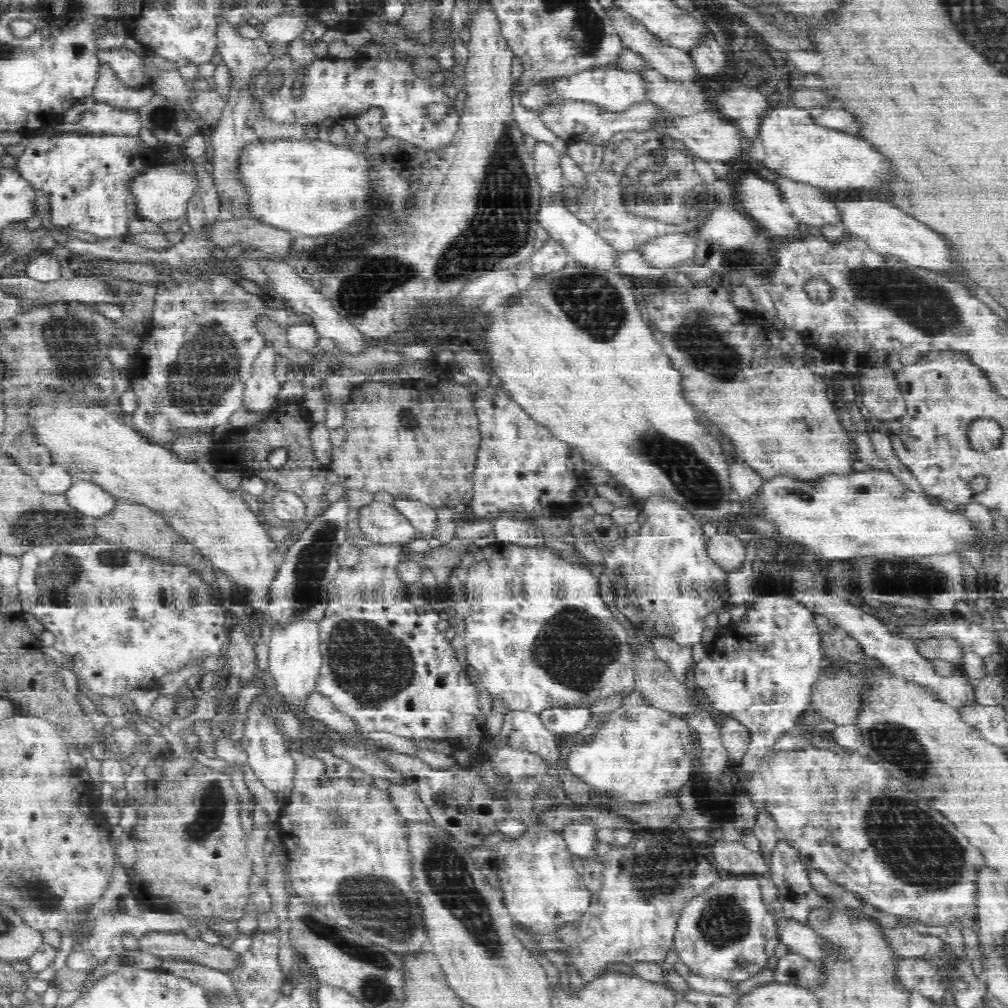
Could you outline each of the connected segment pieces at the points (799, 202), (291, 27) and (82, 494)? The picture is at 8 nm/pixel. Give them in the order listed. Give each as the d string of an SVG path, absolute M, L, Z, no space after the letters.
M784 176L778 177L775 182L782 190L783 200L792 208L794 215L815 232L844 222L836 199L832 199L832 195L826 196L820 187L794 182Z
M293 12L277 15L263 22L264 27L259 37L270 45L280 45L293 39L305 29L304 22Z
M81 479L68 490L68 502L80 512L101 517L114 510L119 500L112 492L95 482Z

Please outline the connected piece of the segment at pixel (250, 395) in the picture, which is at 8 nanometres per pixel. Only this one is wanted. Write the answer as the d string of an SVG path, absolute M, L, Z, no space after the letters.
M266 345L253 364L252 376L245 382L242 406L250 416L269 415L278 408L280 382L274 377L276 352Z

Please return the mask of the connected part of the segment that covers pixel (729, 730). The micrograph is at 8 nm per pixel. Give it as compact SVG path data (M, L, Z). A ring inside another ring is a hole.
M728 717L721 728L722 742L727 750L729 764L740 763L752 742L750 728L742 722Z

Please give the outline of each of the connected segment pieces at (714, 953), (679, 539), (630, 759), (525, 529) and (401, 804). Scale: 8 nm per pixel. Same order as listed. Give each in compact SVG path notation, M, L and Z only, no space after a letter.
M722 874L704 894L694 897L682 910L675 932L674 951L693 974L718 976L740 982L755 976L777 954L776 950L781 942L778 924L779 920L774 912L762 901L760 884L755 874Z
M650 498L646 500L642 513L644 523L635 536L629 533L608 535L598 542L604 555L604 568L614 582L618 602L616 606L620 612L628 612L634 626L642 626L654 630L656 636L670 636L682 645L695 645L700 643L704 628L704 618L710 612L721 613L726 604L730 603L730 589L728 578L731 571L718 564L709 553L710 536L704 532L704 522L699 521L686 510L667 498Z
M634 689L620 708L608 716L600 716L598 721L598 731L589 742L572 746L568 756L568 769L600 789L604 796L613 797L617 802L653 802L678 791L684 784L692 783L698 769L701 748L688 720L678 718L670 711L660 710L640 690Z
M499 517L494 520L494 536L498 541L519 545L535 545L542 542L542 533L532 524L513 517Z
M392 785L388 793L392 803L411 824L432 824L429 807L412 786Z

